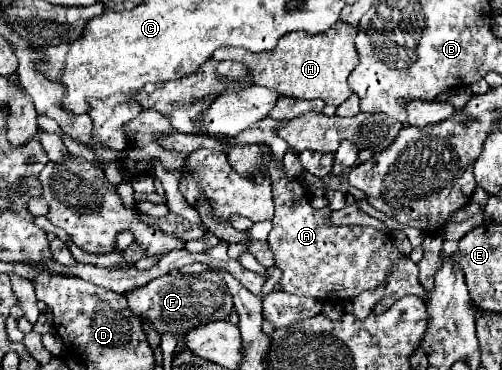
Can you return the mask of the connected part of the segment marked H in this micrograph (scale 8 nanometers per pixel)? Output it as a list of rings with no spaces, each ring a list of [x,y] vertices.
[[[337,21],[333,27],[319,35],[307,35],[303,31],[287,33],[269,53],[251,53],[243,49],[221,47],[211,57],[217,61],[245,63],[255,85],[273,89],[279,95],[295,99],[321,99],[325,105],[337,107],[353,95],[347,77],[359,63],[359,55],[353,43],[357,31],[357,27]]]

